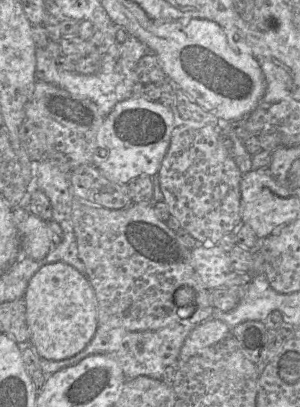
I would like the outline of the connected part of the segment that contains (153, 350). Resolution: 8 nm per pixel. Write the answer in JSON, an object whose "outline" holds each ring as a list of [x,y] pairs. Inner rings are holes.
{"outline":[[[98,324],[95,335],[82,351],[73,357],[59,361],[41,358],[41,368],[46,376],[50,376],[62,368],[79,363],[87,356],[105,354],[118,362],[126,379],[139,376],[161,379],[166,367],[177,364],[181,348],[192,329],[175,326],[154,331],[129,331],[119,327]]]}

